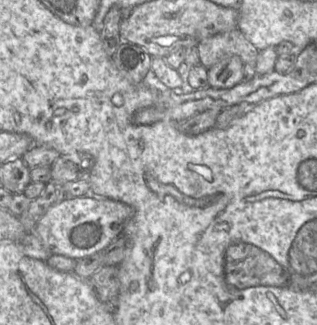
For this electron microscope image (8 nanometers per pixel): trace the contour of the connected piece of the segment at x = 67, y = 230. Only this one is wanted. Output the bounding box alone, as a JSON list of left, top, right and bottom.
[33,194,134,260]

